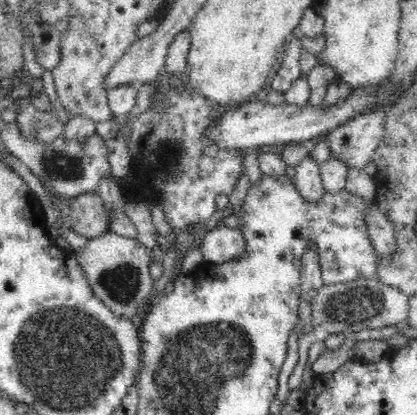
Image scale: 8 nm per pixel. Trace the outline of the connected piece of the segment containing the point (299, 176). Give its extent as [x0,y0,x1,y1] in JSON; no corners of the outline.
[291,153,325,202]

